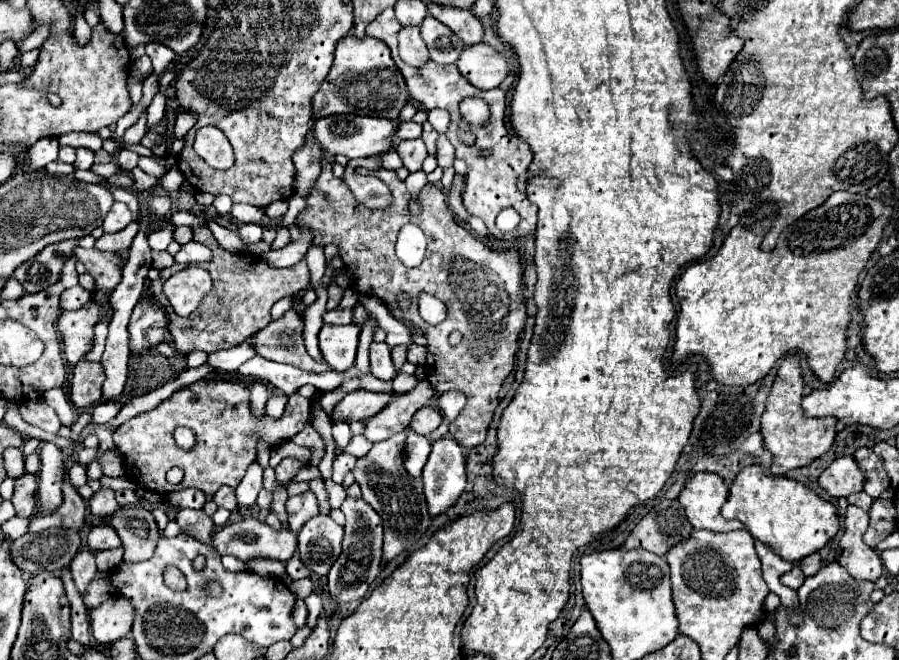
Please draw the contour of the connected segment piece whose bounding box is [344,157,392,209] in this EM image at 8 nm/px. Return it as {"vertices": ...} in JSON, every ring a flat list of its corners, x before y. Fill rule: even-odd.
{"vertices":[[366,157,366,159,352,159,348,165,346,165,346,173,344,173,344,179,350,187,350,191,354,193,354,197,370,207,370,209,384,209,390,205,390,191,388,187,376,179,376,177,362,177,356,173,358,167,366,167,366,169,380,169,380,159,378,157]]}

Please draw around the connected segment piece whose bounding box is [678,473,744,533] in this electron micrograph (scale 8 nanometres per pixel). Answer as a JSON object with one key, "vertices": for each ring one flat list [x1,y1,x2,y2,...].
{"vertices":[[696,473,678,497,694,529,706,529,716,533,744,529,740,521,726,521,720,515,720,507,724,505,726,499,728,499,728,487,722,481,722,477,714,473]]}

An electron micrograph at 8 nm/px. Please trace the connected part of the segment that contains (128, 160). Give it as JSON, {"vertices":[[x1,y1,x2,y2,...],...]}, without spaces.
{"vertices":[[122,149,120,153,118,153,118,157,116,157,116,161,118,161,118,165,126,171,126,173,130,173,136,165,138,165,138,153,134,153,134,151,130,151,130,149]]}

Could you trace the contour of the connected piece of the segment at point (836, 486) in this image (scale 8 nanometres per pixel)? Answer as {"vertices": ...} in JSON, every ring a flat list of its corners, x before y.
{"vertices":[[846,455,838,457,828,469,822,471,818,485,832,497,848,497,852,493,860,493,864,487,864,473,858,469,856,461]]}

